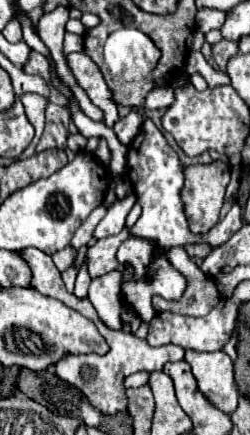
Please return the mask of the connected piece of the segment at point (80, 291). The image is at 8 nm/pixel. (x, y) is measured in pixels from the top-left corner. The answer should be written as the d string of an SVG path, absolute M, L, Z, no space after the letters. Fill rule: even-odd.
M84 258L79 273L77 275L73 290L73 293L78 298L85 298L87 296L89 284L91 283L91 278L89 276L86 267L87 267L87 259Z

